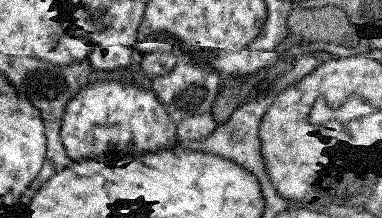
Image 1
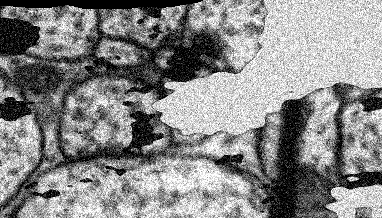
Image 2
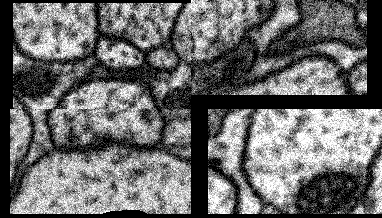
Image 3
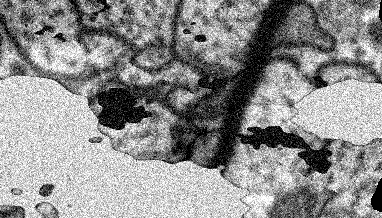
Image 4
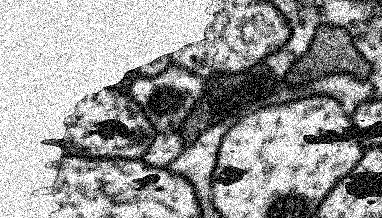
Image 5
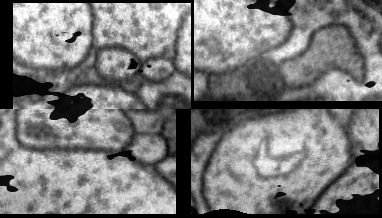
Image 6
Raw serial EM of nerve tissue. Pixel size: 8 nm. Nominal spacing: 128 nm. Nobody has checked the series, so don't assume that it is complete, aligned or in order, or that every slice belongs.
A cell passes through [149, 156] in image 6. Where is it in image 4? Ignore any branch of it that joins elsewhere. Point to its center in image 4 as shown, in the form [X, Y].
[206, 150]

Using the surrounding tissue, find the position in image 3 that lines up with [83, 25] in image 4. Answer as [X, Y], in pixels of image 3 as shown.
[100, 31]

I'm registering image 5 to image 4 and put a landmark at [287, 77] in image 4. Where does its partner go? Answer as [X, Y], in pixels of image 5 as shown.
[333, 101]

